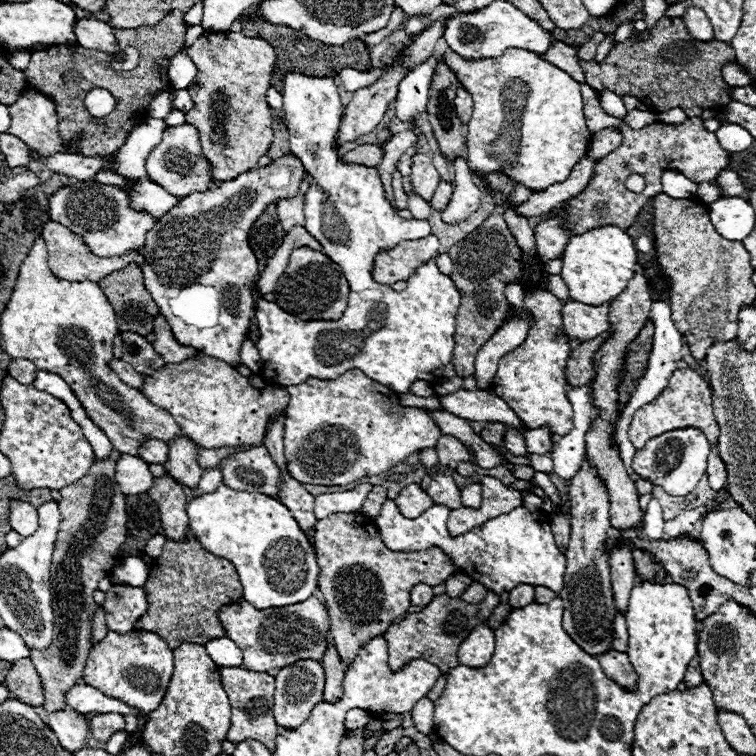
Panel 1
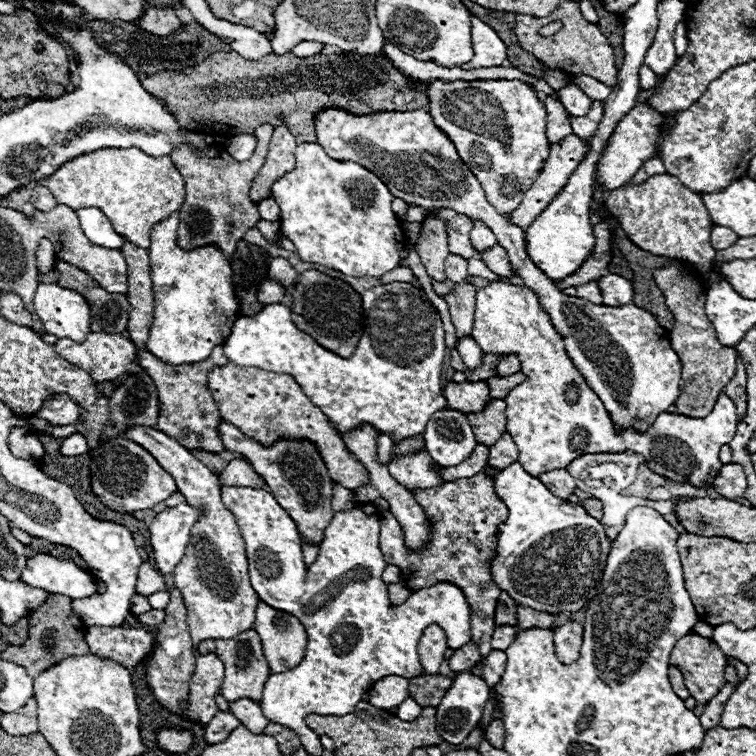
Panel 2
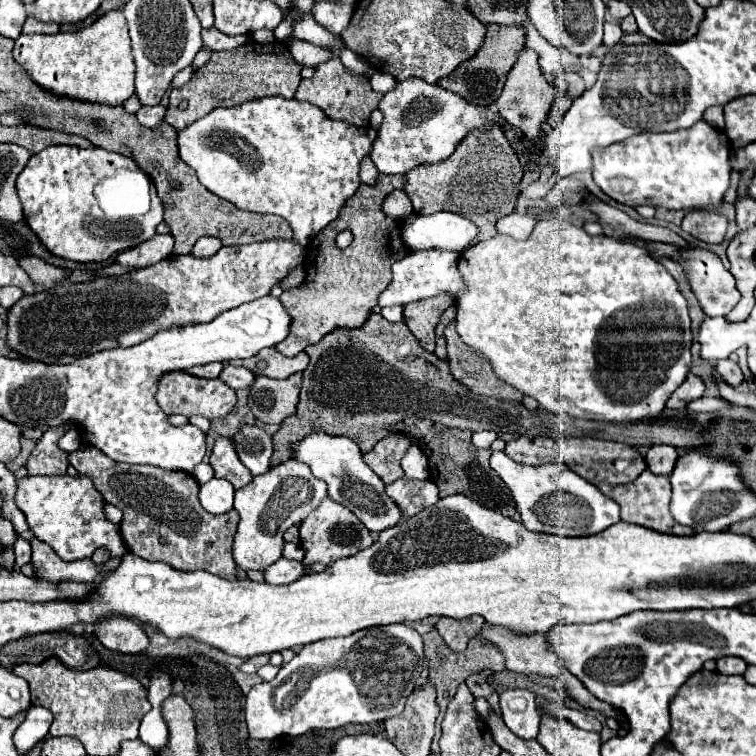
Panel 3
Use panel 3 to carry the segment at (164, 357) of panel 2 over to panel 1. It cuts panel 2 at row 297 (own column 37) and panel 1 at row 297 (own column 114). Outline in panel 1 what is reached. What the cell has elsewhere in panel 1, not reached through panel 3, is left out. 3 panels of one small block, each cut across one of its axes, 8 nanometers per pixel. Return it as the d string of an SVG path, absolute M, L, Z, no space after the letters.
M288 154L220 188L194 192L156 220L142 252L144 284L180 344L222 358L234 368L240 364L238 356L254 316L254 284L260 274L258 260L248 246L248 230L270 202L292 198L304 178L302 164Z

